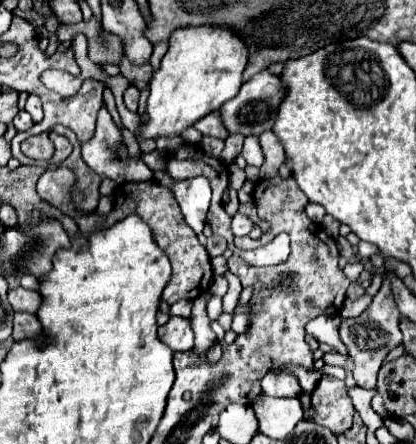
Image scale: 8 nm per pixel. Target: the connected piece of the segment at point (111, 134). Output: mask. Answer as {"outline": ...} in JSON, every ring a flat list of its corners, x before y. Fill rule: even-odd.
{"outline":[[103,106,99,110,95,136,81,144,83,160,99,176,109,178,117,184,151,180,153,172,147,168,147,164,143,160,135,160,135,158,129,158,129,156,119,158,117,148,119,148,121,142,123,142,121,130,115,126,111,114]]}

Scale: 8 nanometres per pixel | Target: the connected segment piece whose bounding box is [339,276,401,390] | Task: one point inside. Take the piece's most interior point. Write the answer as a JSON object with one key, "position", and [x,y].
{"position":[369,338]}

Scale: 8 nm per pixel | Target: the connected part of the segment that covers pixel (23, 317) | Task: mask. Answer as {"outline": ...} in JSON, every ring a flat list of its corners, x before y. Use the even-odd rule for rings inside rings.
{"outline":[[17,312,13,320,13,340,25,338,41,338,41,324,35,314]]}

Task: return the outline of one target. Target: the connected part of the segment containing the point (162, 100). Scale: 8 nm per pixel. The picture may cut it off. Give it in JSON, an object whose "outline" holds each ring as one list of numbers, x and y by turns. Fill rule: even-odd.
{"outline":[[229,26,179,28,169,36,169,50,159,70,151,76,151,96,147,100,149,122,141,122,143,138,177,136,209,112,235,98,243,84,243,72,249,60,245,42]]}

